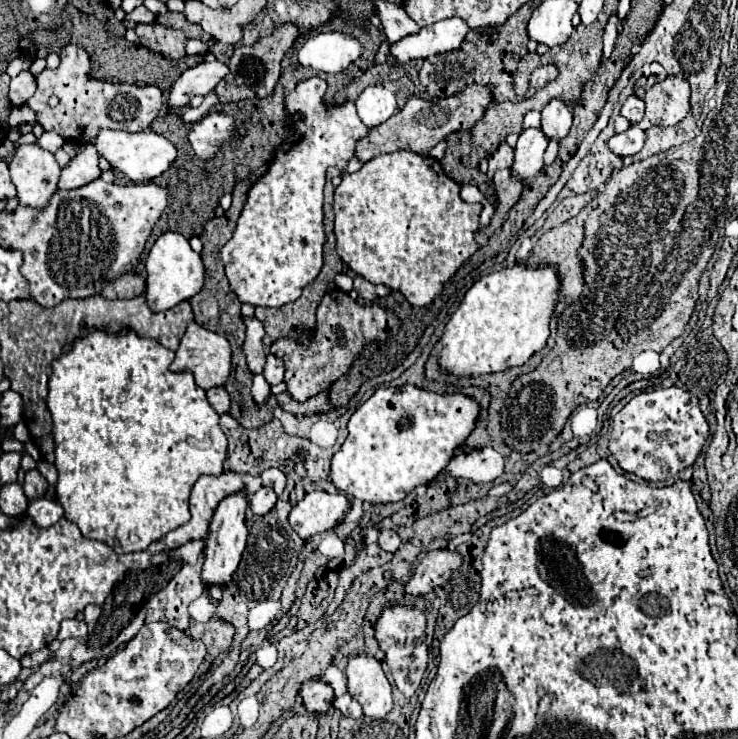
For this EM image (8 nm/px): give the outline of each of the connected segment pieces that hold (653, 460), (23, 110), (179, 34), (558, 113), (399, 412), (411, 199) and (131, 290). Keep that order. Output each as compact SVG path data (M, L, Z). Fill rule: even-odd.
M669 387L635 395L613 417L609 451L619 461L623 471L657 483L693 465L707 437L709 425L699 409L697 397L679 387Z
M27 105L13 107L11 117L9 117L9 123L25 123L25 121L29 121L29 123L35 125L35 115L33 115L33 111L29 111Z
M137 25L135 31L143 47L161 53L169 59L185 57L187 37L183 35L183 31L175 31L163 25Z
M561 99L549 101L541 111L541 131L547 139L563 139L569 133L571 121L571 109Z
M405 385L401 389L379 387L349 419L349 437L331 461L331 479L335 487L351 497L371 503L393 503L405 499L409 491L417 485L431 483L453 459L453 453L469 433L481 415L481 407L475 399L465 393L435 393L415 385Z
M395 151L395 153L387 153L387 155L379 155L371 161L367 161L359 171L351 173L351 175L343 175L343 181L339 183L339 187L335 187L335 201L333 201L333 209L335 209L335 227L333 227L333 233L337 237L337 253L339 257L343 259L343 263L355 271L357 275L365 277L367 281L371 283L381 283L381 285L387 285L395 291L401 291L407 301L411 305L429 305L443 289L443 285L455 275L455 271L477 251L477 243L473 241L473 233L475 229L479 227L479 213L483 209L483 205L479 203L465 203L461 201L459 197L459 183L455 183L453 179L449 179L439 161L437 159L431 159L431 157L423 157L423 155L413 155L411 151Z
M127 273L127 275L115 279L113 283L107 283L101 291L101 297L105 297L105 299L133 299L143 293L145 293L145 281L135 273Z

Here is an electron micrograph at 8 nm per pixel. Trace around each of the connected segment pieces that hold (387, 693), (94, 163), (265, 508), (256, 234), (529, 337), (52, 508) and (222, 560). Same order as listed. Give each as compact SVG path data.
M355 655L347 663L347 687L349 693L363 707L365 717L383 719L393 707L391 685L375 657Z
M83 143L79 155L69 161L69 165L61 171L59 189L77 189L101 177L99 169L99 153L93 145Z
M261 487L253 499L250 500L250 508L255 515L267 515L277 502L277 495L271 488Z
M309 77L287 95L287 113L301 113L301 121L293 125L291 137L277 149L269 171L249 189L249 199L237 221L237 229L221 249L221 261L225 263L229 287L241 303L249 303L253 307L281 307L295 301L301 295L303 287L311 283L321 271L323 243L326 240L321 205L327 167L335 165L345 171L349 159L353 157L353 147L357 139L361 139L361 135L367 135L367 127L361 123L355 111L355 103L325 105L321 101L325 89L327 83L321 77Z
M553 263L513 265L473 283L443 331L439 365L461 377L505 371L529 361L549 339L549 323L559 303L561 277Z
M47 497L35 499L27 507L27 517L31 517L37 527L51 527L51 525L55 525L63 517L63 513L65 513L63 507L57 501L51 501Z
M245 491L237 493L237 495L229 495L225 497L211 521L209 527L209 535L207 535L207 543L205 543L205 563L203 563L203 571L201 571L201 581L207 587L225 587L231 583L231 575L235 573L241 553L245 549L245 541L247 541L247 527L245 527L245 509L247 509L247 501L245 501Z

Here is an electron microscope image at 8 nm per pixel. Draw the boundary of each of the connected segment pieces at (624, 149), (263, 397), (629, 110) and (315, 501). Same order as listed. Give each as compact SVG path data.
M631 125L625 133L613 135L609 139L609 149L619 157L627 157L639 153L643 149L643 143L645 143L645 131Z
M255 375L255 377L253 377L251 395L253 395L253 399L255 399L257 405L263 405L263 403L269 399L269 395L271 395L271 385L265 381L263 375Z
M631 95L631 97L621 105L621 115L623 115L625 119L629 119L631 123L637 123L637 121L641 121L643 115L645 115L645 103L643 103L639 97Z
M313 491L291 511L289 523L303 537L309 539L315 533L333 529L347 513L349 499L343 493Z

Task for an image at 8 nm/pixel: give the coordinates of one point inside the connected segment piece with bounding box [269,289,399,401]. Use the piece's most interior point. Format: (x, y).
(313, 363)

